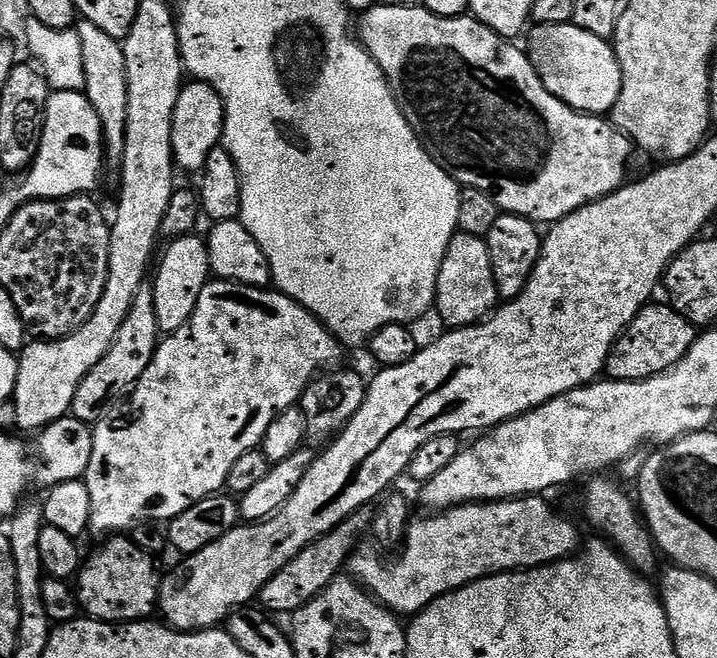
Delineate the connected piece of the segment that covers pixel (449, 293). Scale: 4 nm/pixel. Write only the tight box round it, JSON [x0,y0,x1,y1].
[435,231,500,329]

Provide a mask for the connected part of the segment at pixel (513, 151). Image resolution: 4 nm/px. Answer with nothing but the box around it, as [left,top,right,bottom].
[358,2,634,226]

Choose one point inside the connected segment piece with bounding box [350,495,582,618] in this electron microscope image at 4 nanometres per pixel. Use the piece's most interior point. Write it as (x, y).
(454, 547)

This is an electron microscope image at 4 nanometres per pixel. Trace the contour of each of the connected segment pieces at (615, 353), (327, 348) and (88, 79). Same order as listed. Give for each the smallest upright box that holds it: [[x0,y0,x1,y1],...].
[[606,302,698,380],[82,279,342,534],[74,19,128,166]]

